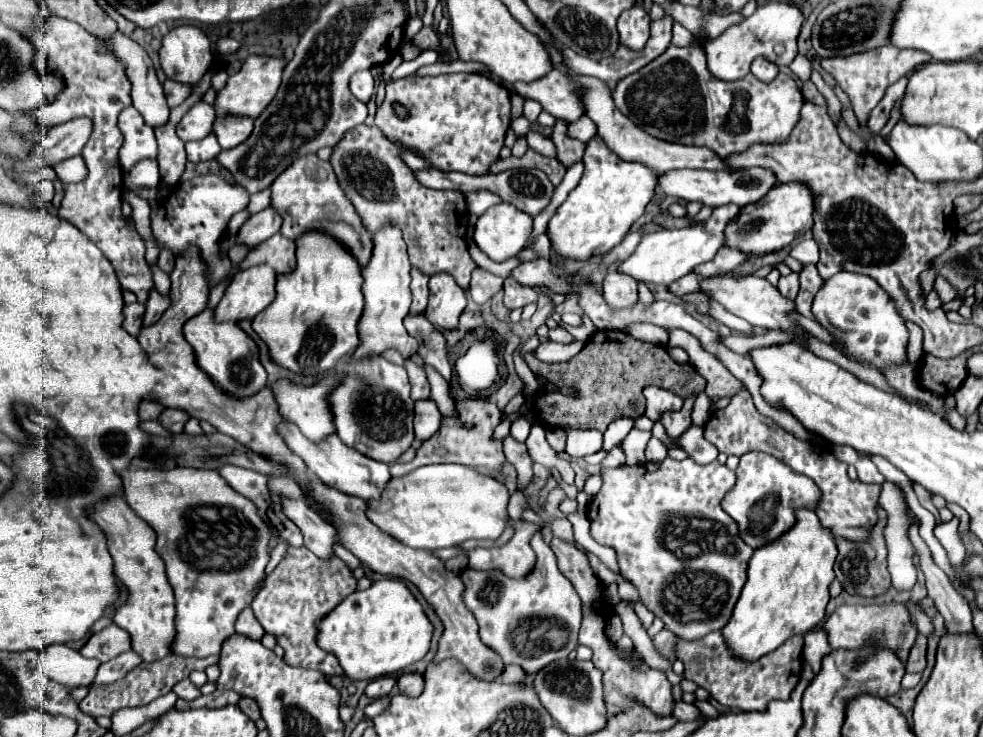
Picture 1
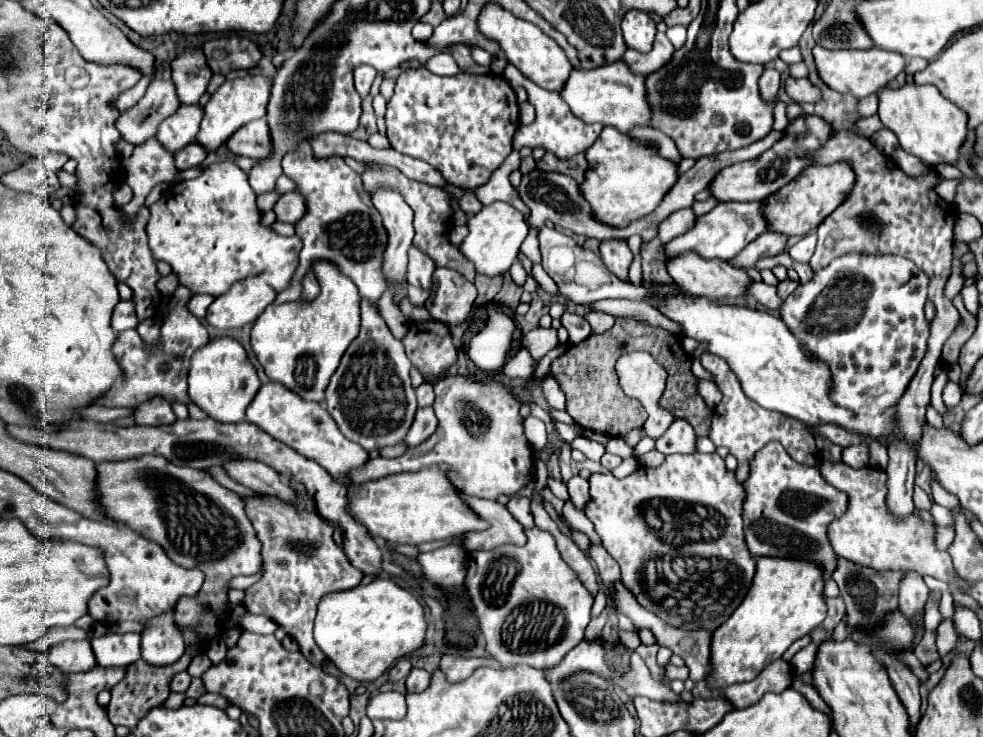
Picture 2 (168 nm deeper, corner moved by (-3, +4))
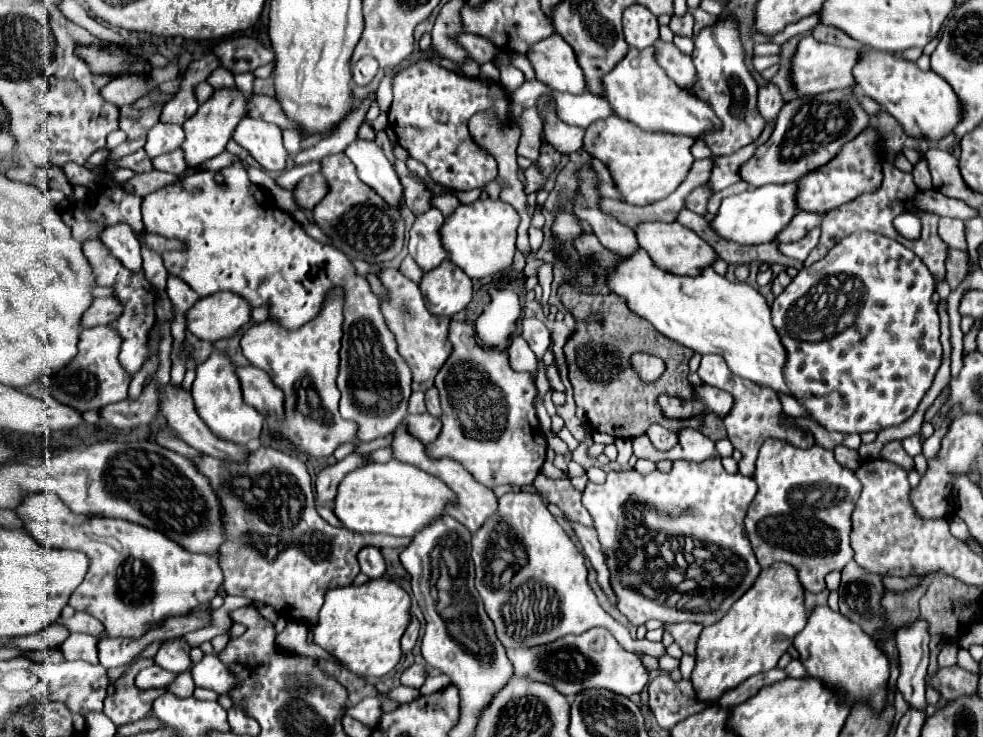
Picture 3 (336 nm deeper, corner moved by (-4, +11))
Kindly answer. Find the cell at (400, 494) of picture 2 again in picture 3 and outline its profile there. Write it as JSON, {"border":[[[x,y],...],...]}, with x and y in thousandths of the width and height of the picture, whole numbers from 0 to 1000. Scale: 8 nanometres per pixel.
{"border":[[[405,624],[374,630],[352,643],[340,676],[340,695],[348,714],[358,722],[421,727],[454,697],[456,684],[466,684],[464,670],[444,646]]]}

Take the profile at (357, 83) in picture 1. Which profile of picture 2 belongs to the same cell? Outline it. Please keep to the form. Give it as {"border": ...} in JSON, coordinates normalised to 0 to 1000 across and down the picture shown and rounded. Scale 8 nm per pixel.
{"border":[[[367,88],[361,94],[361,121],[367,132],[375,129],[375,121],[379,115],[381,102],[384,102],[384,96],[377,88]]]}

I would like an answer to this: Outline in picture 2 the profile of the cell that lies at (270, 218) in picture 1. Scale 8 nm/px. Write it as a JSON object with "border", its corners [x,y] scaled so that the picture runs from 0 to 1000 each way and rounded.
{"border":[[[300,256],[300,259],[286,265],[286,270],[280,275],[278,284],[282,289],[282,300],[302,303],[310,292],[312,278],[310,278],[310,267]]]}

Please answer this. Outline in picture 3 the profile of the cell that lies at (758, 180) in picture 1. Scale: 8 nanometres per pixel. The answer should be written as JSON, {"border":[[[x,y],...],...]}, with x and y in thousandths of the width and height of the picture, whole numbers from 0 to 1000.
{"border":[[[867,122],[842,125],[834,130],[816,130],[804,136],[793,149],[789,171],[779,195],[751,228],[751,239],[763,252],[800,250],[810,247],[818,236],[844,220],[850,206],[865,190],[869,190],[883,168],[885,157],[867,133]]]}

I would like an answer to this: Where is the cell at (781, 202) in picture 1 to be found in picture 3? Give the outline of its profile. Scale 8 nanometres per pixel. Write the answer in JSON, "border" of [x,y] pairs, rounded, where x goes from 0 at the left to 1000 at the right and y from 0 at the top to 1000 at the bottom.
{"border":[[[879,176],[871,190],[859,195],[850,214],[844,217],[844,223],[834,225],[832,231],[824,233],[822,239],[816,239],[810,247],[810,280],[818,288],[830,288],[840,290],[859,274],[869,271],[877,261],[887,261],[897,247],[897,209],[893,206],[893,185],[889,176]]]}

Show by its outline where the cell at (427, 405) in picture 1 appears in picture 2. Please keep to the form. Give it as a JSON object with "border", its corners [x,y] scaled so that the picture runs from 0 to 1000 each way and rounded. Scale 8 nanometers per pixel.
{"border":[[[426,552],[422,560],[422,571],[414,588],[414,593],[410,596],[410,601],[414,607],[422,607],[428,604],[430,598],[434,598],[445,582],[445,566],[440,560],[438,552]]]}

